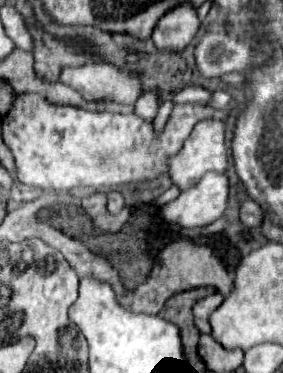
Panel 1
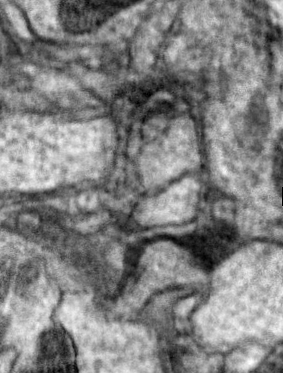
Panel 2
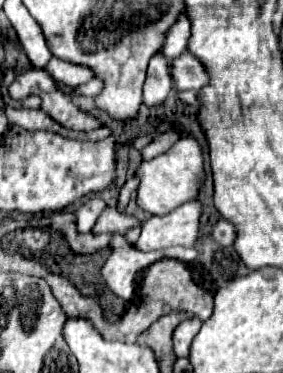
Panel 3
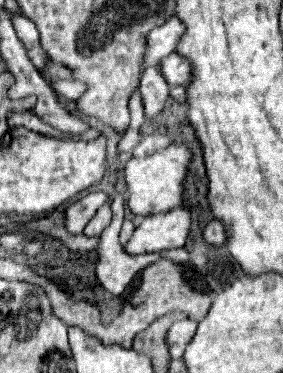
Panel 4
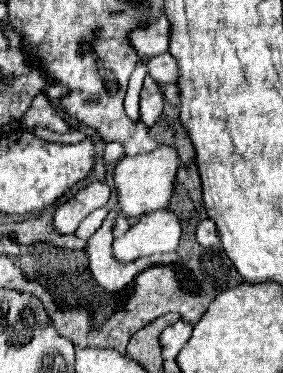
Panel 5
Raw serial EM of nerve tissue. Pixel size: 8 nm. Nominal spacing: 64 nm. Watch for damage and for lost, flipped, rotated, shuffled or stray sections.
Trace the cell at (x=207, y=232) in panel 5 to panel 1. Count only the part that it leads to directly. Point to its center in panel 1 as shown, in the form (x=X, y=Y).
(x=251, y=214)

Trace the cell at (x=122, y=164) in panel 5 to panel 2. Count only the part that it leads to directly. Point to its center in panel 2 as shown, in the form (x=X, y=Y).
(x=176, y=153)

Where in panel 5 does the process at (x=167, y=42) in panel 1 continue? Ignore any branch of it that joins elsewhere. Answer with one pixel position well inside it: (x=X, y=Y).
(x=152, y=99)

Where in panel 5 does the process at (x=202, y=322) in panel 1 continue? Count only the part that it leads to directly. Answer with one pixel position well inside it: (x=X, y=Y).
(x=175, y=337)

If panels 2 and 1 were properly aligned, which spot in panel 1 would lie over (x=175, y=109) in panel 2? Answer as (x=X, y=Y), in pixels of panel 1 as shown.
(x=198, y=110)

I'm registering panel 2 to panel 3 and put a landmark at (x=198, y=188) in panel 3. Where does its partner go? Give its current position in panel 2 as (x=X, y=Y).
(x=187, y=165)

